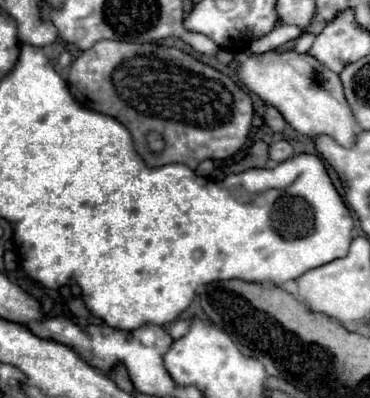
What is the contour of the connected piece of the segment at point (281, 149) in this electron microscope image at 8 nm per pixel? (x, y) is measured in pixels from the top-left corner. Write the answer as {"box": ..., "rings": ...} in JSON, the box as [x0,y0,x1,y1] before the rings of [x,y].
{"box":[270,140,294,162],"rings":[[[286,140],[274,142],[274,144],[270,146],[270,158],[272,158],[274,162],[284,162],[284,160],[288,160],[292,154],[294,154],[294,150],[292,150],[292,146],[290,146]]]}

